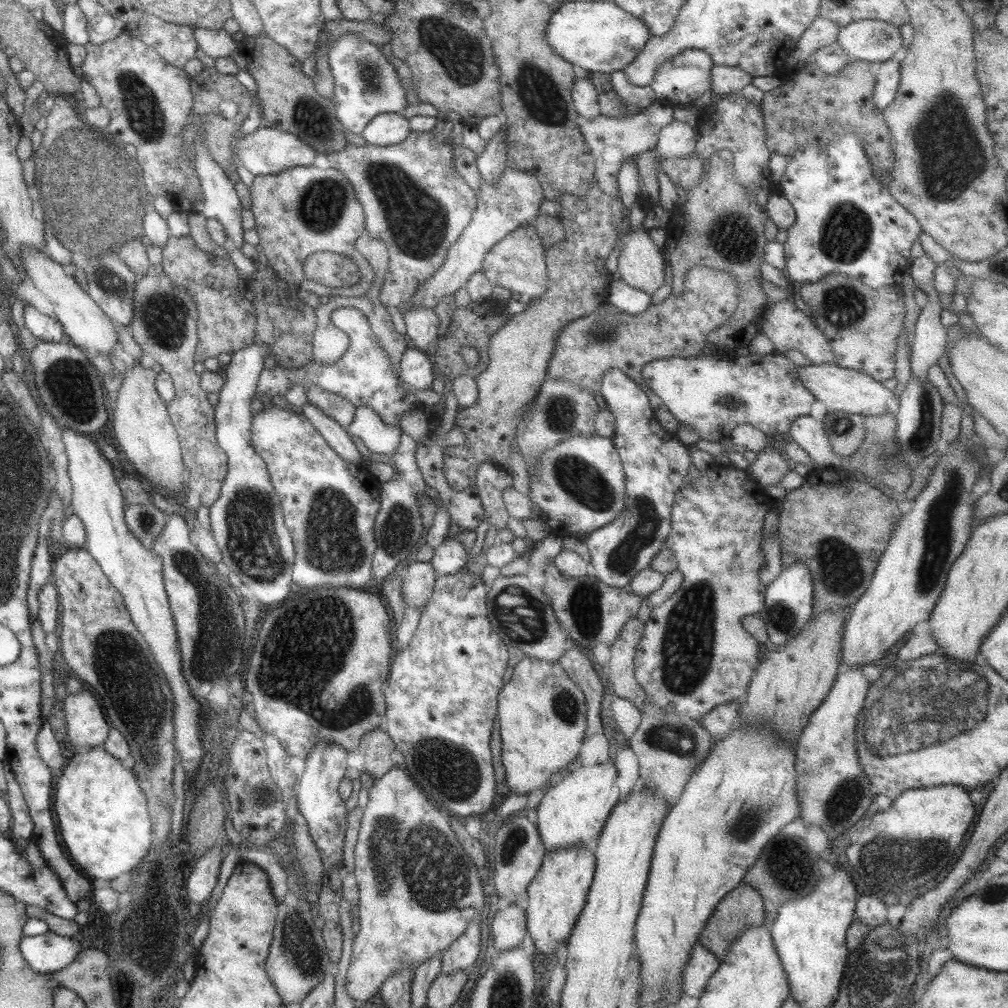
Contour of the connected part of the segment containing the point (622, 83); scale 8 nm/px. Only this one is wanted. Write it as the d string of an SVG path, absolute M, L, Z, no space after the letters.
M613 70L609 73L610 84L617 96L623 102L623 113L621 116L635 116L639 114L649 104L658 102L657 96L653 94L653 90L648 87L635 88L635 84L631 84L625 76L623 70Z

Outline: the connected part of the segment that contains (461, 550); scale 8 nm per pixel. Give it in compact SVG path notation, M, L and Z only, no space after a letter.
M447 537L437 548L434 548L430 563L435 569L435 576L450 575L459 571L467 558L468 552L465 547L457 539Z

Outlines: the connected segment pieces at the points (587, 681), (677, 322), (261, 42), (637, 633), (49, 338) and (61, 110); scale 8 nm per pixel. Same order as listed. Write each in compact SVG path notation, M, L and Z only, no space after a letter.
M568 646L558 658L558 663L584 694L587 729L585 729L582 741L585 741L589 736L595 735L595 732L600 732L602 729L599 708L604 684L601 684L601 680L594 670L593 659L581 648Z
M693 266L684 275L683 291L679 296L670 294L661 303L649 305L641 314L630 315L617 309L605 313L595 310L584 317L571 320L558 333L545 376L551 380L569 380L579 388L594 393L600 390L602 375L609 368L617 368L644 390L656 419L667 432L673 434L679 427L677 419L644 384L640 370L652 360L701 354L706 338L726 323L737 303L739 284L733 276L713 268Z
M264 32L241 39L245 69L256 85L256 102L260 109L260 128L279 128L294 134L315 152L339 152L345 146L343 128L335 116L332 100L319 96L311 78L301 73L301 61L271 40Z
M637 616L625 621L615 641L608 646L610 659L605 668L614 697L629 700L629 703L640 711L643 710L647 694L635 681L633 658L642 635L643 625L644 622L641 622Z
M24 303L24 327L35 337L37 342L63 342L66 340L59 321L39 313L34 307Z
M54 95L54 104L45 113L47 127L45 138L49 138L49 140L43 140L43 142L47 142L47 144L55 142L63 134L63 130L83 128L85 124L77 118L78 109L75 105L70 105L69 102L65 101L59 95Z

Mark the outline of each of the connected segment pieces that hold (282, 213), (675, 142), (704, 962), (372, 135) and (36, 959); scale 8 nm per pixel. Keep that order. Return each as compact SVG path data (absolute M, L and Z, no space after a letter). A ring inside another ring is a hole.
M295 166L287 168L277 174L254 176L251 187L249 187L251 208L255 220L255 232L259 240L261 252L267 258L269 268L275 276L286 282L291 287L313 292L318 296L346 296L361 297L371 288L373 281L372 269L369 264L355 250L354 242L363 234L364 214L361 204L356 200L353 188L346 176L333 168L319 169L313 166ZM316 252L335 252L348 257L356 267L359 281L349 287L328 287L304 277L303 262L311 254Z
M673 119L659 129L657 144L654 148L662 159L685 158L693 152L695 142L696 127Z
M697 942L681 971L681 993L697 999L705 990L707 980L719 967L720 960Z
M381 113L365 125L361 136L367 144L387 146L400 143L410 133L409 129L409 121L403 114Z
M49 930L39 936L21 937L19 950L33 972L57 972L69 965L81 950L79 942L71 937L57 935Z

